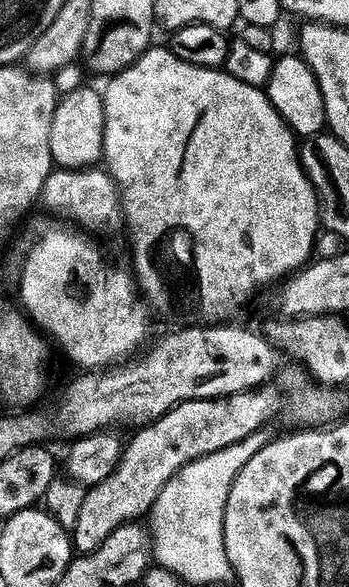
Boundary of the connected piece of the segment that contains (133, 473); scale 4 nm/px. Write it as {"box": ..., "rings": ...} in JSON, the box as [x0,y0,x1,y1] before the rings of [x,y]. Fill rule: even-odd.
{"box":[72,384,285,554],"rings":[[[274,384],[262,385],[261,388],[251,392],[225,396],[222,399],[191,400],[178,404],[162,418],[141,427],[137,431],[139,433],[127,443],[122,453],[122,460],[114,474],[87,491],[84,508],[72,531],[74,548],[82,554],[94,553],[123,525],[143,519],[157,502],[161,490],[183,467],[199,458],[240,443],[256,431],[271,425],[271,421],[285,409],[285,395],[275,386]]]}

